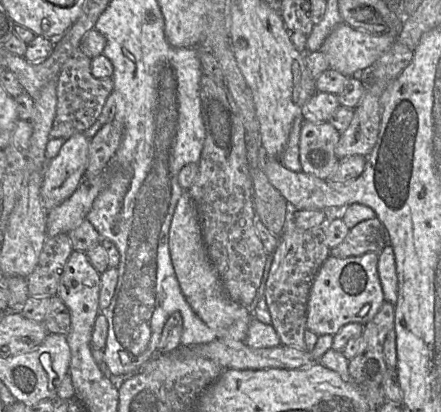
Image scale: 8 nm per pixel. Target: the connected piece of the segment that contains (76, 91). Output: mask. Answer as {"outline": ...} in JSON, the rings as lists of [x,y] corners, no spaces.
{"outline":[[[79,48],[67,58],[57,76],[56,114],[49,132],[49,138],[70,138],[88,129],[98,118],[107,97],[112,93],[113,81],[110,78],[97,79],[91,74],[91,58]]]}

